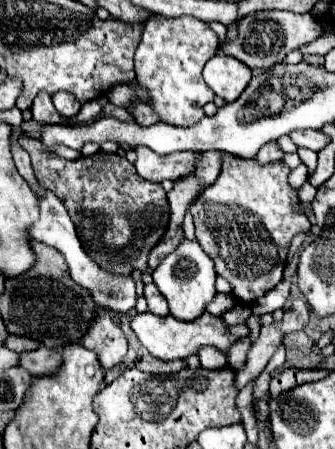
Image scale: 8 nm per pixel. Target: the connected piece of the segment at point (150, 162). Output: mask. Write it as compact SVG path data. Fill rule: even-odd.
M134 148L136 152L136 172L140 178L160 184L162 180L180 180L184 176L190 176L196 172L196 160L202 156L202 152L178 152L168 156L158 156L150 148Z

